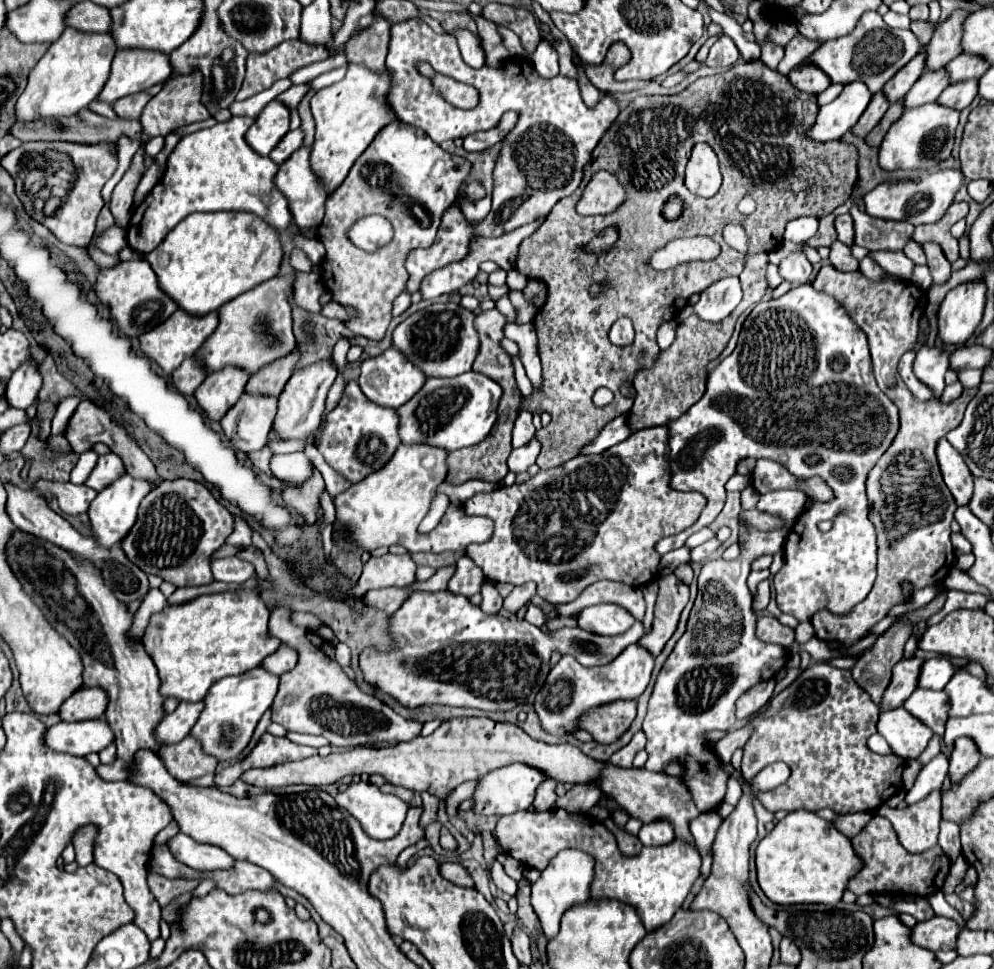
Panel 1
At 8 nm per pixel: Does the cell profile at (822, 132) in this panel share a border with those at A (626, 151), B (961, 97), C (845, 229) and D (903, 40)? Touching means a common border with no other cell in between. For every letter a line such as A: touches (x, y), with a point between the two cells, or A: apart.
A: touches (817, 141)
B: apart
C: apart
D: touches (861, 82)

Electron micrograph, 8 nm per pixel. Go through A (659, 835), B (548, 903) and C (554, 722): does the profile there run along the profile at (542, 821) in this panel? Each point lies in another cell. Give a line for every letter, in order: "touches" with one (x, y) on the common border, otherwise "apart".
A: touches (658, 846)
B: touches (583, 852)
C: apart

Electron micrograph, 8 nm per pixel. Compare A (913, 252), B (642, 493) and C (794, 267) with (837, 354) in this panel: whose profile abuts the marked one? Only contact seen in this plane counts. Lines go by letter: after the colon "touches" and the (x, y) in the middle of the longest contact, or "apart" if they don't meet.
A: apart
B: touches (678, 490)
C: touches (800, 284)

